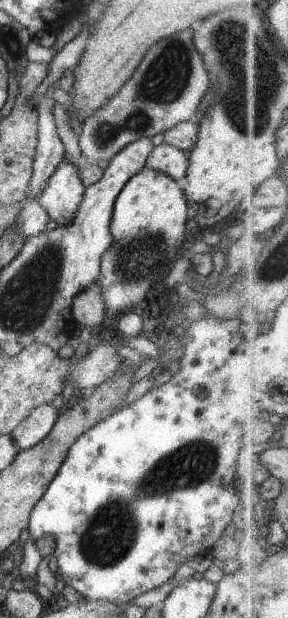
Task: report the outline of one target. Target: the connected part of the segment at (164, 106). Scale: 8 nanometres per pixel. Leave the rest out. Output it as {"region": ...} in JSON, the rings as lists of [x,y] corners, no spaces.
{"region":[[[188,28],[178,33],[172,33],[166,39],[156,41],[148,51],[142,56],[129,78],[122,84],[122,87],[106,103],[97,107],[81,123],[82,130],[78,135],[78,149],[91,163],[96,163],[99,159],[109,161],[109,159],[120,151],[125,145],[140,137],[152,138],[156,133],[163,133],[168,128],[192,119],[200,99],[209,87],[209,77],[201,60],[200,54],[192,45],[193,29]]]}

